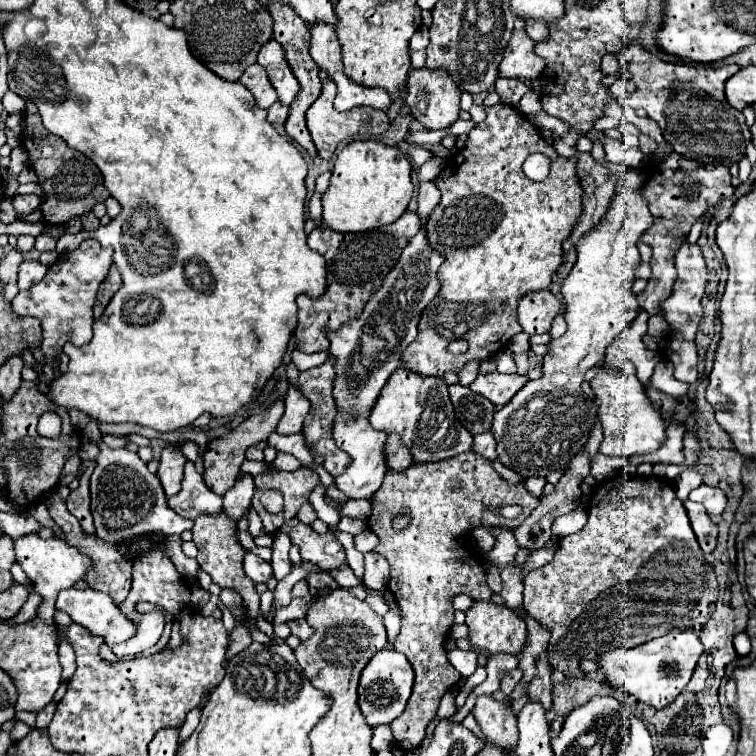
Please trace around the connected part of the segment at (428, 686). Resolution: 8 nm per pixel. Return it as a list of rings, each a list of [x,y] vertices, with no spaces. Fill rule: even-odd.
[[[473,452],[441,462],[413,464],[399,474],[387,472],[381,488],[373,494],[369,528],[381,540],[375,550],[391,564],[387,588],[393,592],[397,606],[401,608],[401,632],[395,638],[393,648],[405,654],[415,670],[413,696],[409,698],[405,712],[389,724],[397,748],[415,750],[421,744],[425,728],[429,720],[435,718],[443,694],[461,680],[461,674],[453,668],[443,648],[453,626],[451,598],[455,594],[467,594],[473,600],[491,600],[485,572],[475,558],[465,556],[469,552],[463,550],[461,540],[467,540],[471,528],[483,524],[517,528],[525,520],[525,514],[531,514],[537,502],[539,498],[527,492],[525,482],[507,482],[493,470],[491,460]],[[501,504],[521,504],[523,514],[514,519],[501,518],[493,512],[493,508]],[[397,514],[407,514],[411,518],[407,528],[393,528],[393,518]],[[455,548],[461,548],[461,552]]]

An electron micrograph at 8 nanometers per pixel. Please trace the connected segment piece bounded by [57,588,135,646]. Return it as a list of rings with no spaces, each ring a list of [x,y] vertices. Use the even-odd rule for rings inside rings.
[[[91,588],[61,590],[57,596],[57,608],[67,612],[73,622],[85,626],[97,636],[103,636],[109,646],[135,634],[133,622],[119,612],[109,594],[97,594]]]

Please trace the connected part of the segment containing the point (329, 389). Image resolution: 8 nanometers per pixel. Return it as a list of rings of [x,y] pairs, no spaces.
[[[329,358],[321,366],[299,374],[299,392],[311,402],[311,412],[307,414],[301,430],[301,434],[305,436],[305,446],[311,452],[311,456],[323,456],[323,468],[335,478],[337,474],[345,472],[345,466],[349,466],[349,454],[337,448],[331,434],[333,418],[337,416],[337,404],[333,402],[333,378],[335,378],[335,366],[333,366],[333,358]]]

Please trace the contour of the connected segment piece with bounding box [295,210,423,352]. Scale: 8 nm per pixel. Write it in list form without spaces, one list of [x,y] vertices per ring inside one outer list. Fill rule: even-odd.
[[[405,210],[397,222],[363,234],[341,234],[329,230],[327,226],[319,226],[309,234],[309,248],[319,252],[327,262],[327,290],[321,298],[309,298],[305,294],[297,298],[299,326],[295,330],[295,336],[299,350],[321,352],[329,348],[327,332],[337,332],[343,324],[361,314],[369,298],[373,298],[373,294],[381,288],[383,278],[401,258],[407,242],[417,234],[421,226],[421,218],[415,212]]]

